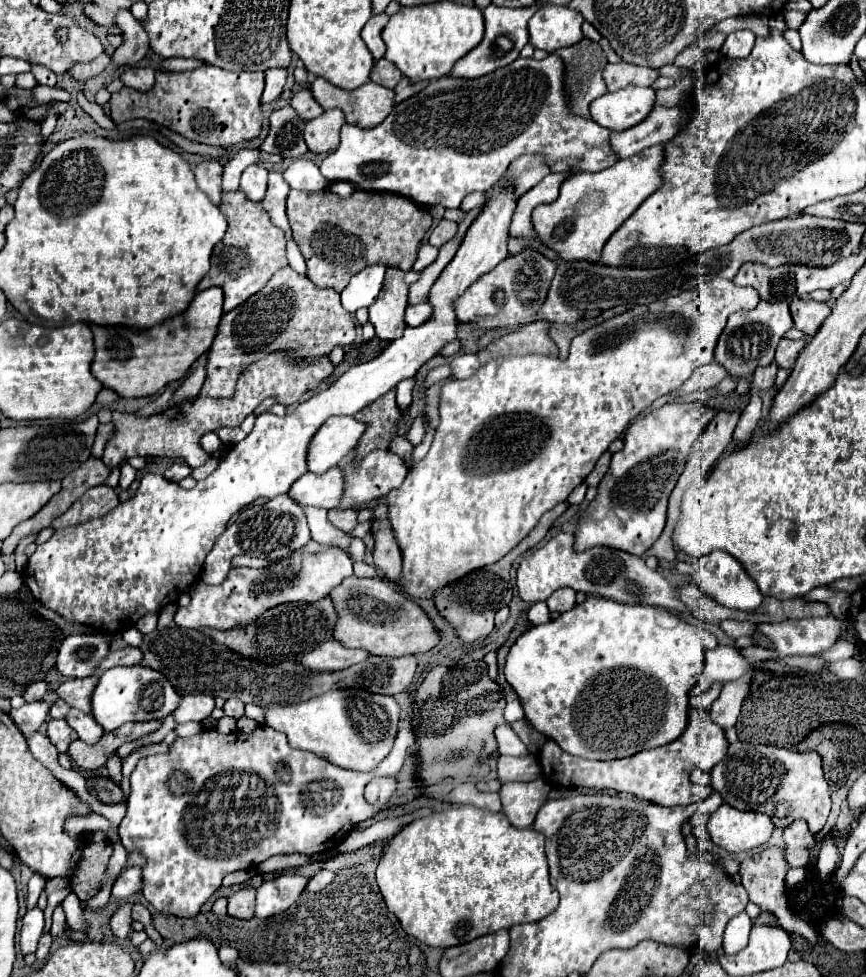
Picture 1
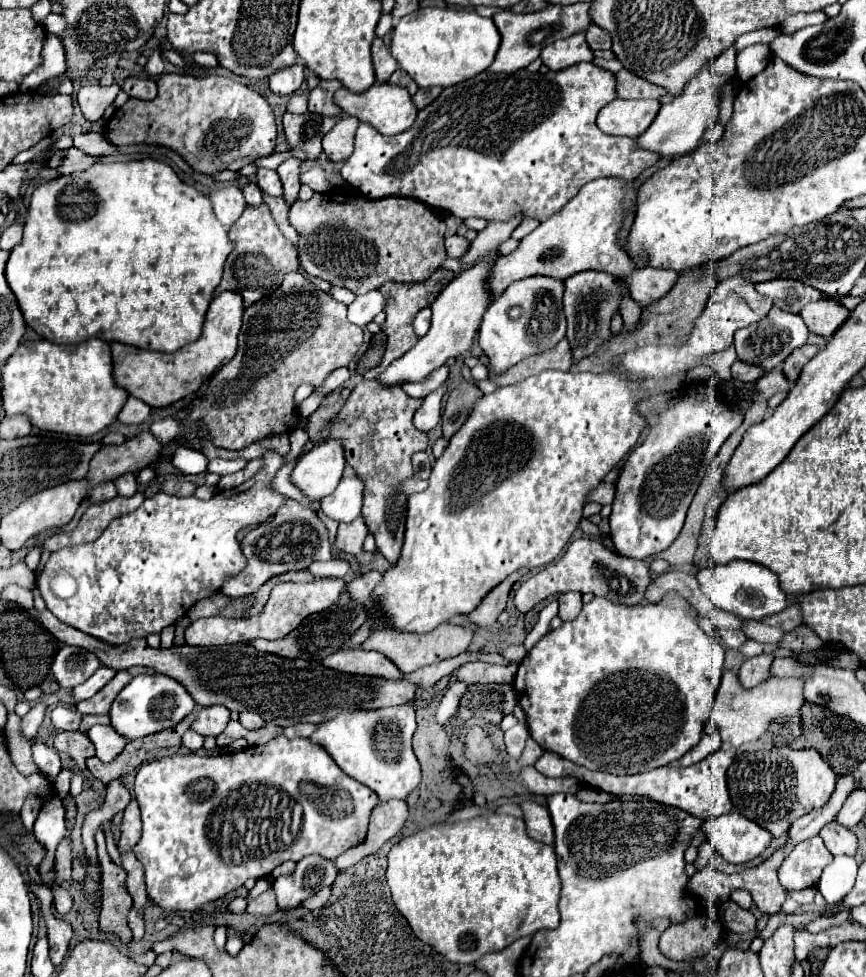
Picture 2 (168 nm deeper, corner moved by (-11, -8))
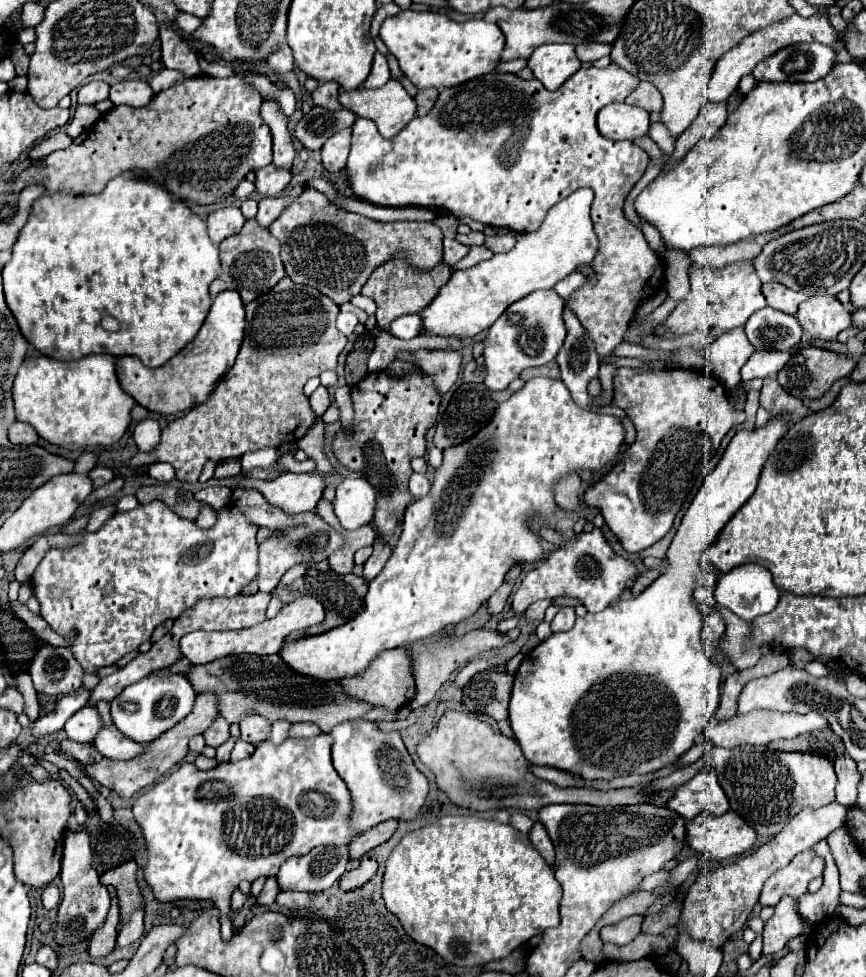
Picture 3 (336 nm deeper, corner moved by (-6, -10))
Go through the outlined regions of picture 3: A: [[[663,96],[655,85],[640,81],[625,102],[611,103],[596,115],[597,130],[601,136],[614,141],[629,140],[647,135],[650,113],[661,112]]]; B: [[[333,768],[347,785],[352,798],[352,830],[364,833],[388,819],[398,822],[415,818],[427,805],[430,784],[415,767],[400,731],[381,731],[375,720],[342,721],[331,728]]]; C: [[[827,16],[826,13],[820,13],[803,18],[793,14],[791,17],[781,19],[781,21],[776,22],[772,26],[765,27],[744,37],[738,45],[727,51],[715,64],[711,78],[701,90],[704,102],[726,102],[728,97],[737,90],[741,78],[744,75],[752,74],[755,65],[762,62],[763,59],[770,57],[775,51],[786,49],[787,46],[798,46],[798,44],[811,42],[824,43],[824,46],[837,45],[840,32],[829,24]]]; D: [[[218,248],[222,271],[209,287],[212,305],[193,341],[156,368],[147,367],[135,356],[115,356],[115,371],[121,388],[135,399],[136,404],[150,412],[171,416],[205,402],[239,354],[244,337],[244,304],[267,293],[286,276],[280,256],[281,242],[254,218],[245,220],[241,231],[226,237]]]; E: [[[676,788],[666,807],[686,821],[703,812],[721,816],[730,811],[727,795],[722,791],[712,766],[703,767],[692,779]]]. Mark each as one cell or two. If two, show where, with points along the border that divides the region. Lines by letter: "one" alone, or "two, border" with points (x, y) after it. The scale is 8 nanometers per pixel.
A: two, border (625, 102), (642, 107), (649, 114)
B: one
C: one
D: two, border (212, 298), (223, 290), (231, 289), (240, 296), (244, 303)
E: one

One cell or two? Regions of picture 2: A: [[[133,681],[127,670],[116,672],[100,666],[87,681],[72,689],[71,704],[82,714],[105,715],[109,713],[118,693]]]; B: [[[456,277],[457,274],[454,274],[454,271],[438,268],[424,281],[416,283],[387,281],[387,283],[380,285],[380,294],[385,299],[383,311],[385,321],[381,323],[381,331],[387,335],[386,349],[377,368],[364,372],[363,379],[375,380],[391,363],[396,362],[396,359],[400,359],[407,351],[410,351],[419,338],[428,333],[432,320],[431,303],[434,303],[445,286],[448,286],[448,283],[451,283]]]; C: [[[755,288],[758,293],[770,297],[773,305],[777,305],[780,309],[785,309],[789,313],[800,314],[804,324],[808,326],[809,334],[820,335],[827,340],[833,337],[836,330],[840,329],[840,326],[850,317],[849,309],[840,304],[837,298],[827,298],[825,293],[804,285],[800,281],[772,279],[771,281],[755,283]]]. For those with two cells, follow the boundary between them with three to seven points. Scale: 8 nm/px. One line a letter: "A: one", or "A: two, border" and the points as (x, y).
A: two, border (117, 672), (93, 696), (81, 700), (75, 705)
B: two, border (430, 306), (422, 308), (413, 318), (412, 328), (419, 337)
C: two, border (827, 298), (808, 302), (799, 313)

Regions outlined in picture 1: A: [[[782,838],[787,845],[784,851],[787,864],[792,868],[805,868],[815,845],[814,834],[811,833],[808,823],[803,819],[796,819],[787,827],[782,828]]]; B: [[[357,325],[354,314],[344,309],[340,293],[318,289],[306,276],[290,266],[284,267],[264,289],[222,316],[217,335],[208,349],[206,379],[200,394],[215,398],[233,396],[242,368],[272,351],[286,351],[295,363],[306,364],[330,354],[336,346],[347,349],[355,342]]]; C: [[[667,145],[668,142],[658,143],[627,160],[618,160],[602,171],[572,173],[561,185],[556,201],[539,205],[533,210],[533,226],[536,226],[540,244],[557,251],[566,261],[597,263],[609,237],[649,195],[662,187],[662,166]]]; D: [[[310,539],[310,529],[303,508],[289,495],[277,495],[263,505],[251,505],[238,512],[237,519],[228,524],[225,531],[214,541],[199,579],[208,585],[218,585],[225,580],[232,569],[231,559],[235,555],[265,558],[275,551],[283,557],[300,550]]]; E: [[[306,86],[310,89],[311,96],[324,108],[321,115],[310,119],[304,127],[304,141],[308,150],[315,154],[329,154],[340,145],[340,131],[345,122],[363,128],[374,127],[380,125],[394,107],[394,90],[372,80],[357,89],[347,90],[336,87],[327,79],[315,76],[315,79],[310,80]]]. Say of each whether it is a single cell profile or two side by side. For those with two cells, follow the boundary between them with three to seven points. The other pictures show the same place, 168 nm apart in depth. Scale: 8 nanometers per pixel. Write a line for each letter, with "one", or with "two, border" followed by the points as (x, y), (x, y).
A: one
B: one
C: one
D: one
E: two, border (324, 110), (338, 108), (344, 114), (346, 121)

